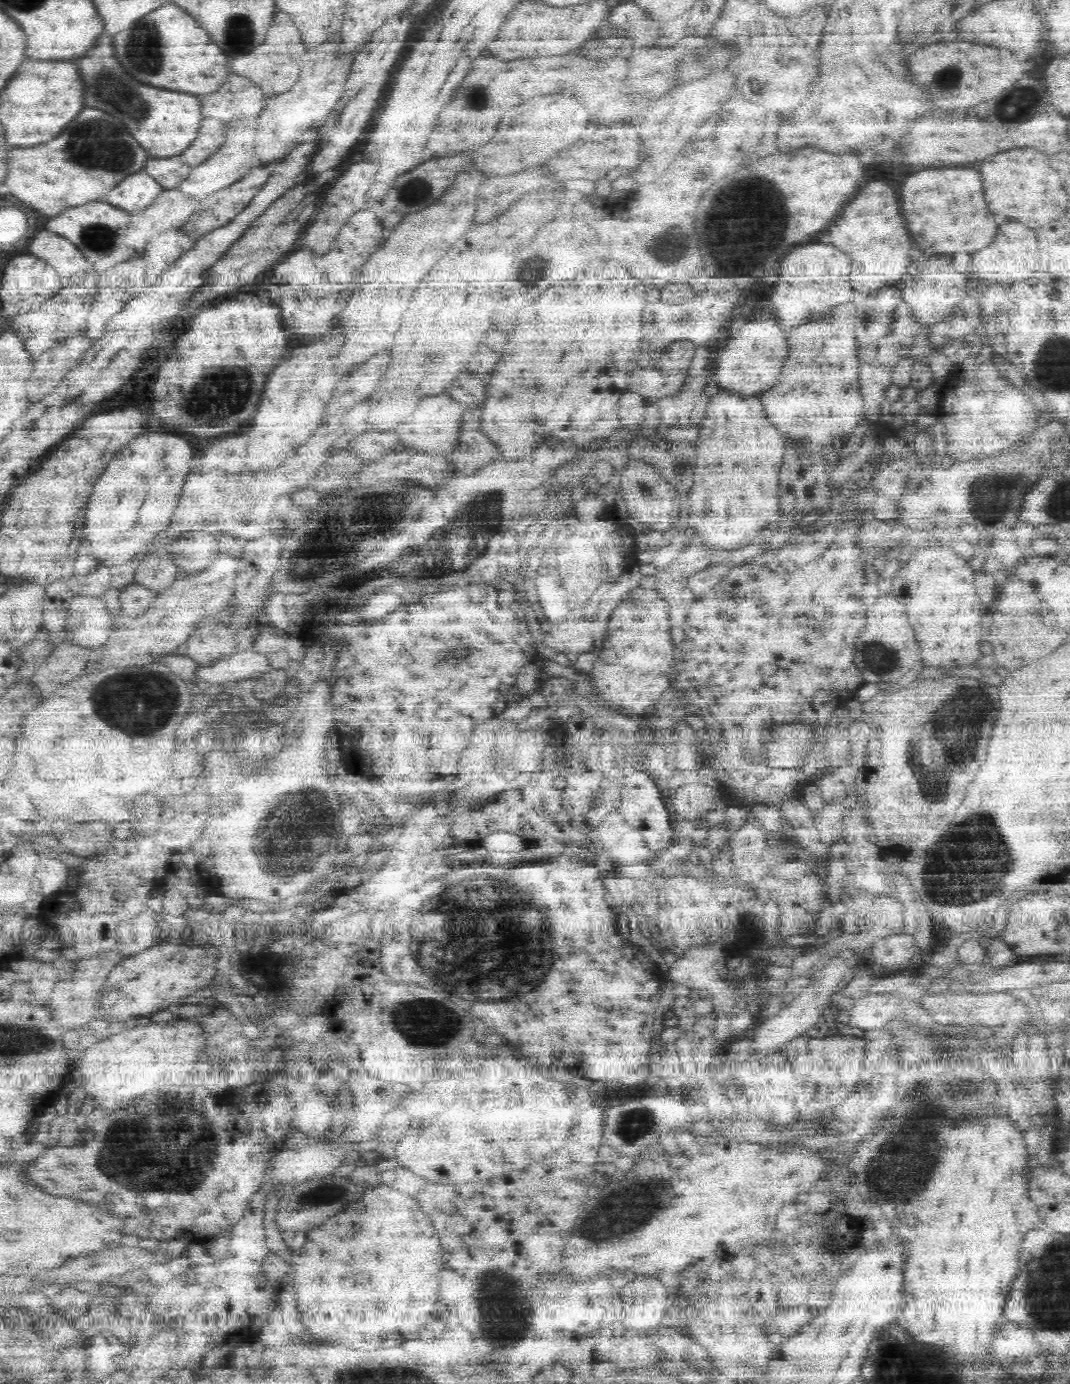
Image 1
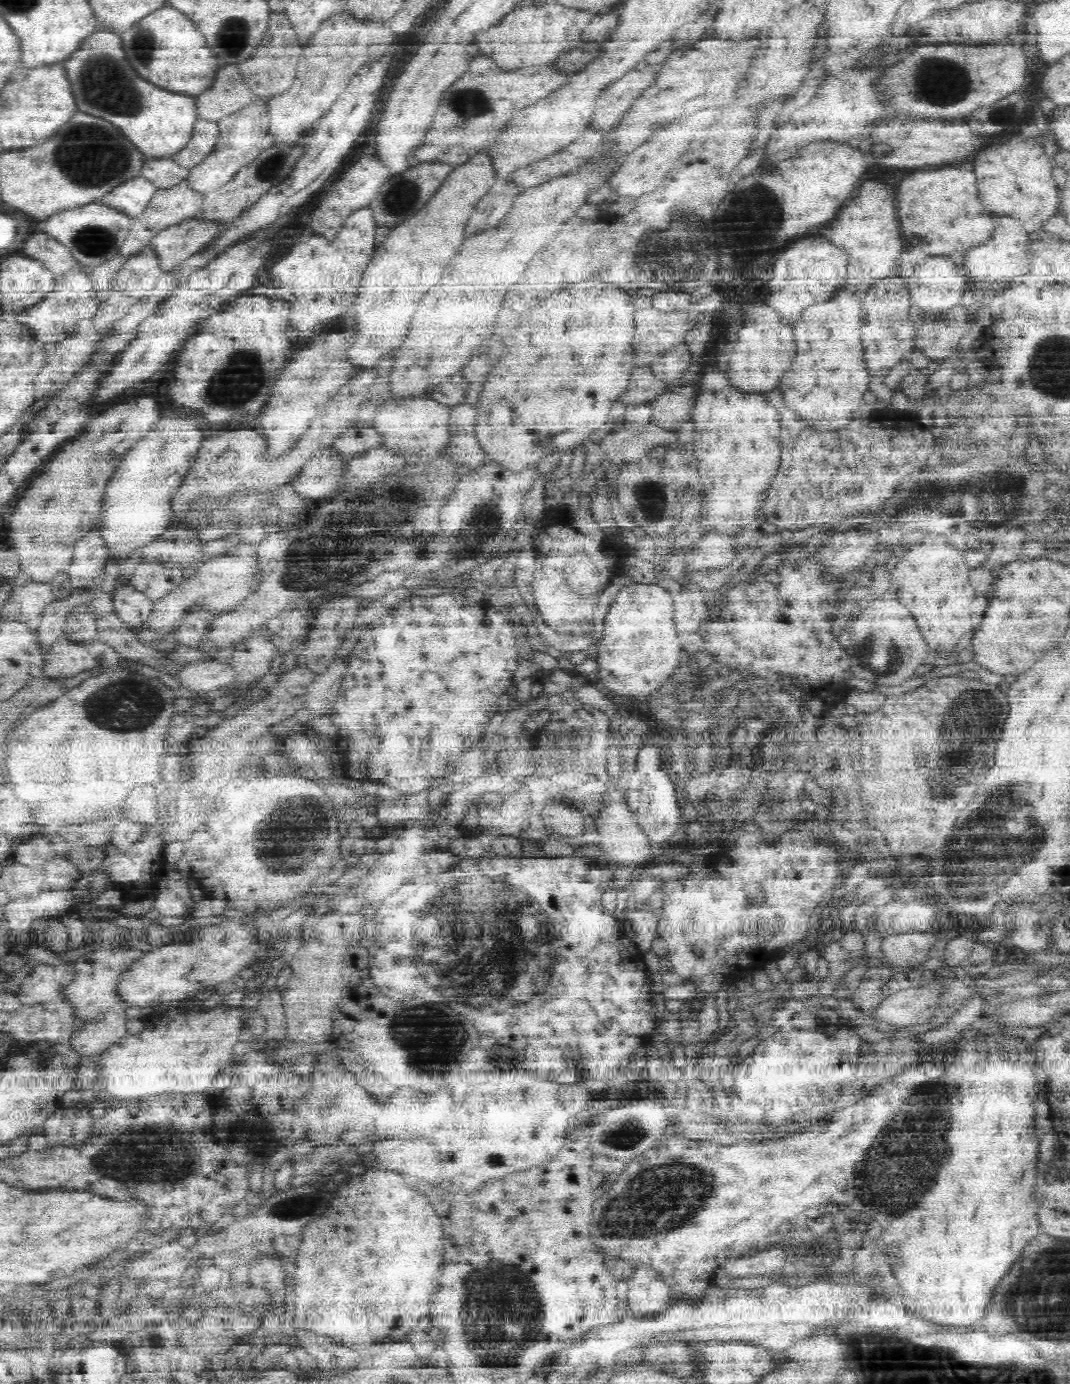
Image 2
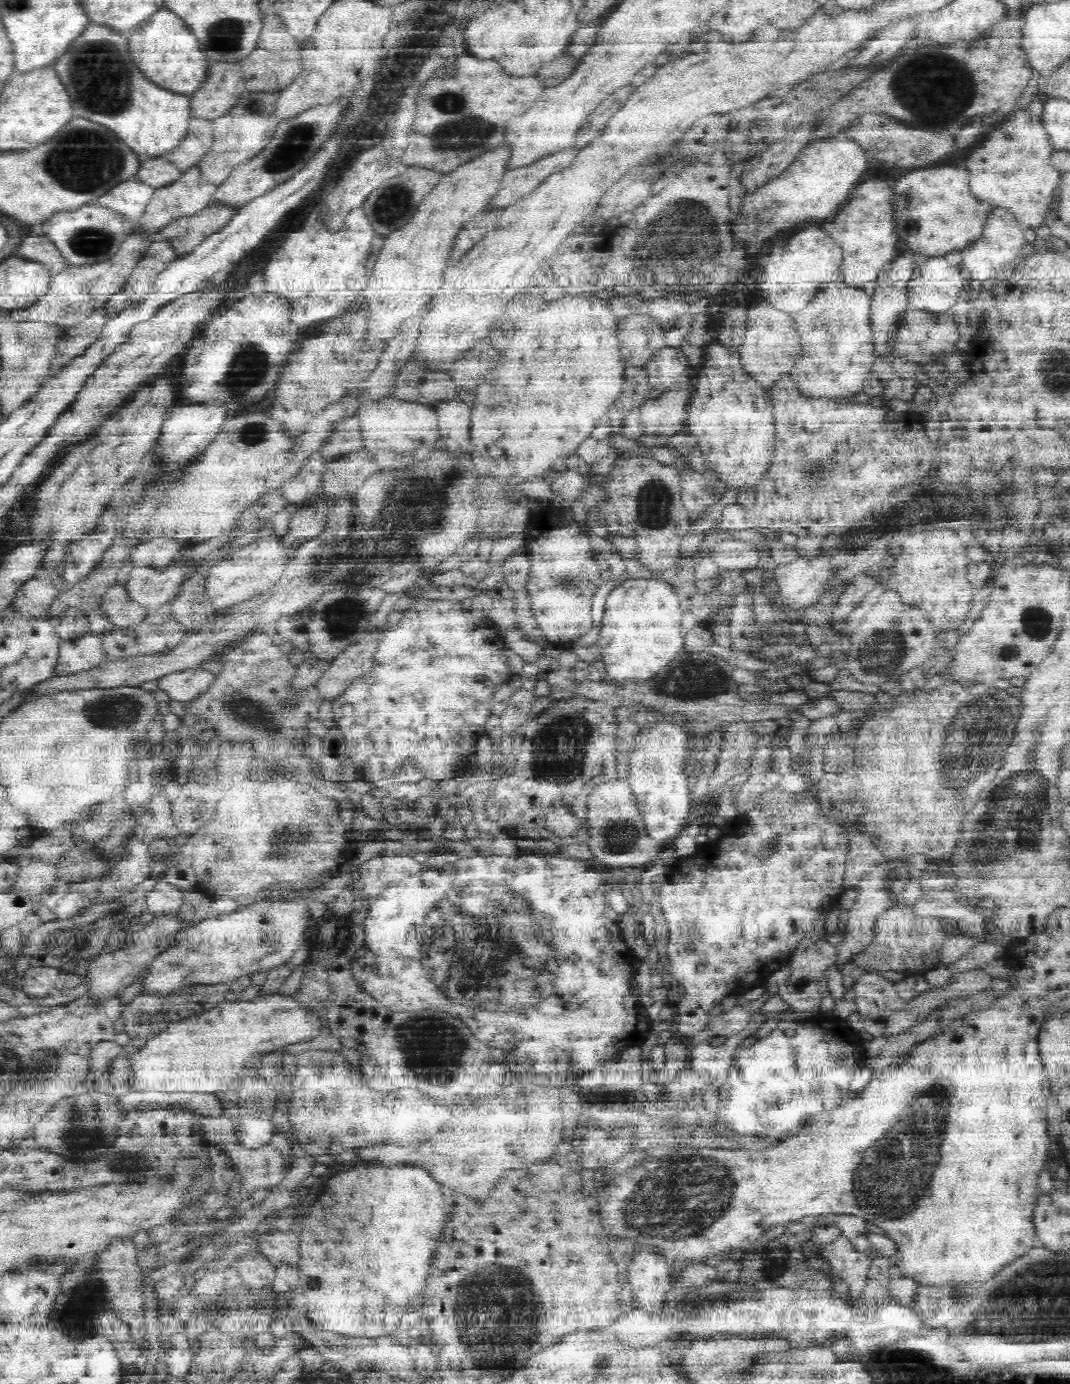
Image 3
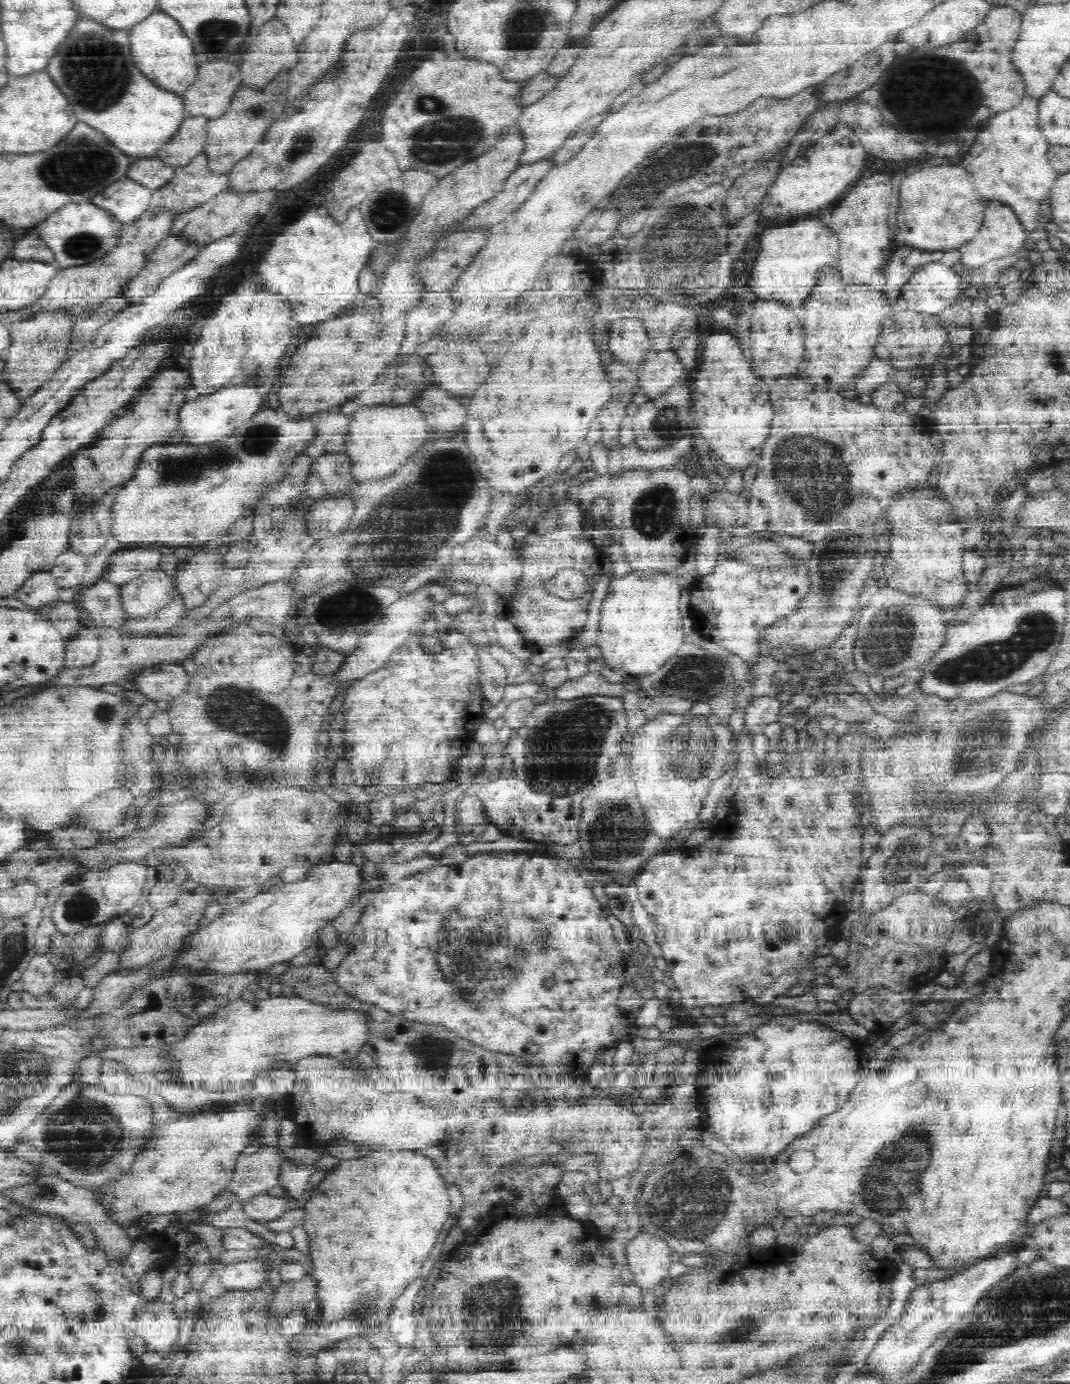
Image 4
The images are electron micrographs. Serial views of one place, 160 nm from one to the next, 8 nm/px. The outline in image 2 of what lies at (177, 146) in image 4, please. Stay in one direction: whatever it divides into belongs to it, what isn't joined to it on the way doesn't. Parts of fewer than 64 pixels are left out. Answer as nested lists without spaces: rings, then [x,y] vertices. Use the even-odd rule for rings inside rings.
[[[197,120],[195,128],[196,132],[194,132],[190,144],[184,146],[178,154],[171,155],[184,168],[191,169],[198,166],[208,154],[212,153],[214,146],[216,146],[216,140],[220,136],[220,128],[216,122]]]

